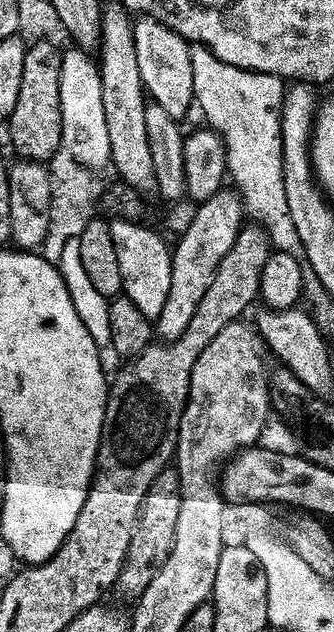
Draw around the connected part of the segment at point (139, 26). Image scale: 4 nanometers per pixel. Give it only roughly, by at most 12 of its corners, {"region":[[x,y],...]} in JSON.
{"region":[[153,16],[135,19],[147,97],[181,121],[195,103],[191,45]]}

